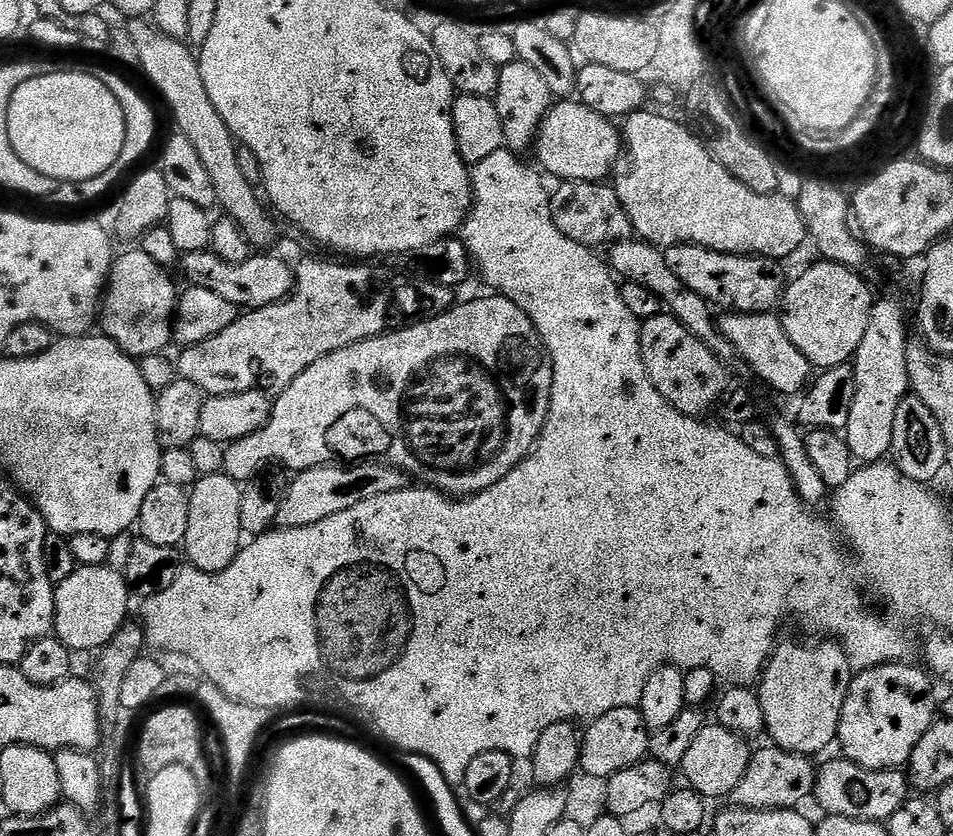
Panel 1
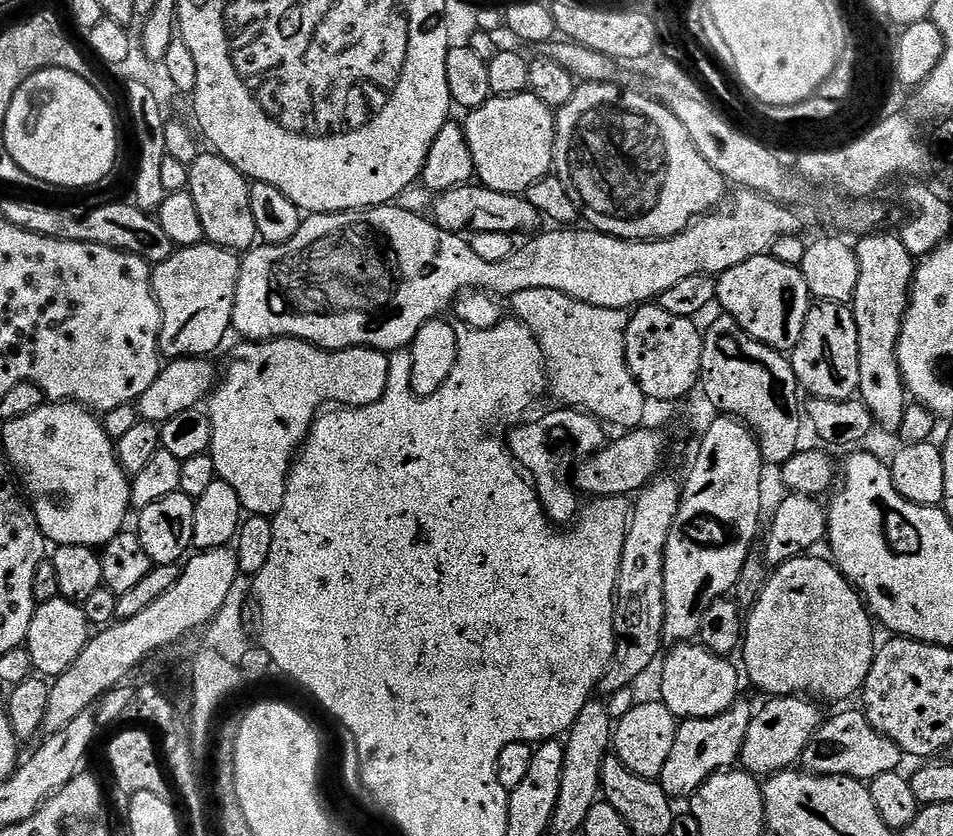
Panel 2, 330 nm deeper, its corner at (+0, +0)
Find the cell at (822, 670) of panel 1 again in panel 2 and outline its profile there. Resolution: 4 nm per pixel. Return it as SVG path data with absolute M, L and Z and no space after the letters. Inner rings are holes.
M805 554L775 565L749 612L752 613L747 613L742 637L743 671L747 683L749 680L758 691L765 692L765 697L803 696L817 701L848 700L863 689L878 647L878 639L872 633L874 621L863 596L831 559L819 560L816 554Z

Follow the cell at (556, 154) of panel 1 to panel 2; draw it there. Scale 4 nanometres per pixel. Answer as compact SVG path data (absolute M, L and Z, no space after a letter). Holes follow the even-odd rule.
M519 92L513 96L493 96L482 106L471 109L463 117L464 137L474 158L475 179L490 190L506 194L524 194L528 187L553 171L554 142L556 141L556 112L546 106L532 92Z

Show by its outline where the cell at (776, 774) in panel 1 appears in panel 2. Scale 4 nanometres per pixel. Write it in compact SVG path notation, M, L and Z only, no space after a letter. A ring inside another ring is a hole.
M863 711L840 712L821 723L820 729L810 738L802 757L803 771L813 776L849 776L870 782L878 774L890 774L901 767L905 753L886 734L874 730Z

